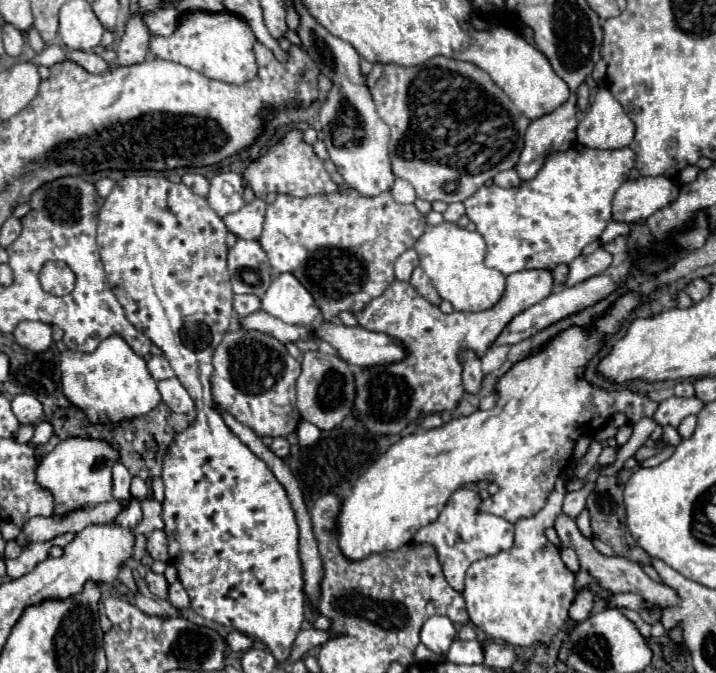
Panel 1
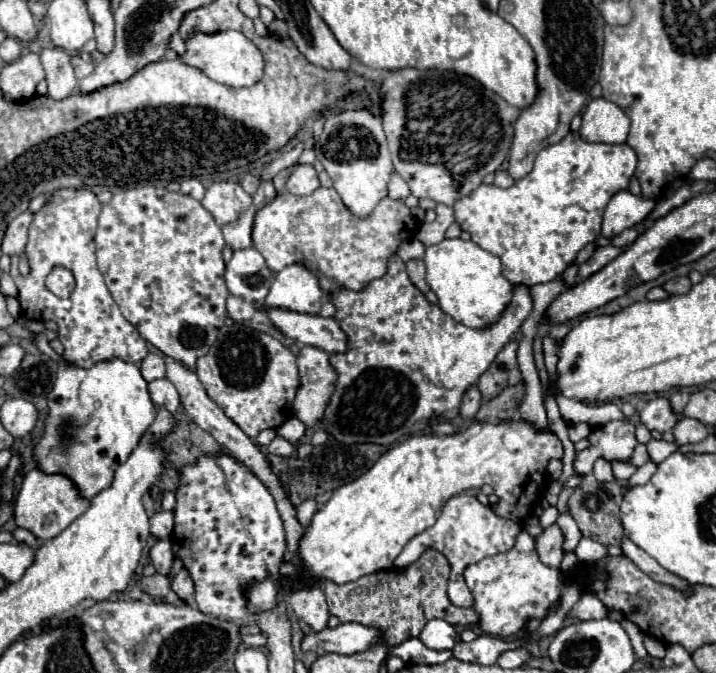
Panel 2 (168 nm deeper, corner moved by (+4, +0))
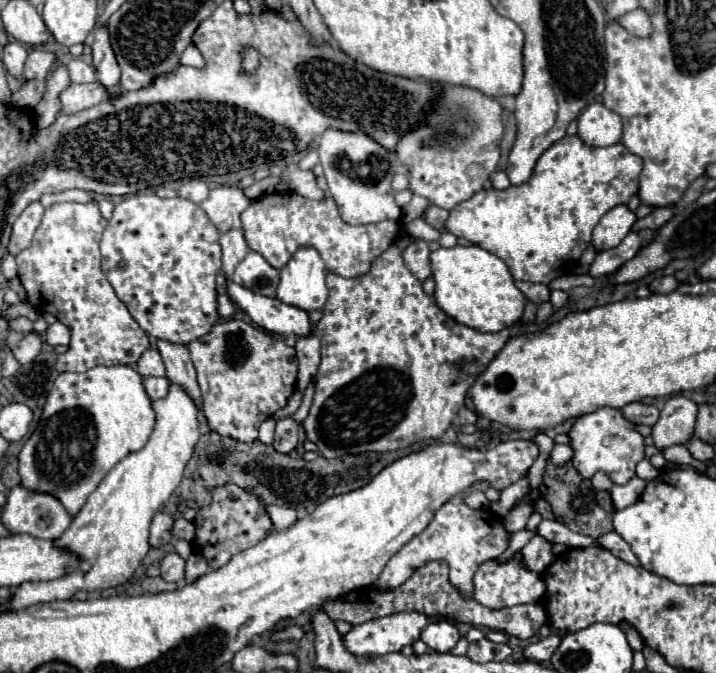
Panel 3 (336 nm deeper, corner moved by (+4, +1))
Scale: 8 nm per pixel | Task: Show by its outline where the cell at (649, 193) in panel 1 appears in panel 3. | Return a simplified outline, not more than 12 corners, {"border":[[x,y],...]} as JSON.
{"border":[[626,205],[608,211],[592,231],[596,253],[618,247],[636,215]]}

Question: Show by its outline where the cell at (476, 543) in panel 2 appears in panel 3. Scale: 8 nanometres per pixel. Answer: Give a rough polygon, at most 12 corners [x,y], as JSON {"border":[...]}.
{"border":[[444,503],[384,567],[374,587],[400,587],[430,561],[472,597],[476,569],[502,555],[500,517]]}

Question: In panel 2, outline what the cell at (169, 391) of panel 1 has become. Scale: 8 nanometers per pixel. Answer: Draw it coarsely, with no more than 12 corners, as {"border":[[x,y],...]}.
{"border":[[168,378],[148,384],[152,402],[180,410],[180,396]]}

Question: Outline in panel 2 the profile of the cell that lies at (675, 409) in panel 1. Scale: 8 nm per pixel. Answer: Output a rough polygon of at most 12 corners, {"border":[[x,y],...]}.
{"border":[[652,398],[638,418],[648,430],[670,432],[682,414],[668,398]]}

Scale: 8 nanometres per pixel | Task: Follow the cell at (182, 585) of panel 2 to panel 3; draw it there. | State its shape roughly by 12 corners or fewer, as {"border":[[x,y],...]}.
{"border":[[200,553],[186,561],[186,581],[208,573],[210,565]]}

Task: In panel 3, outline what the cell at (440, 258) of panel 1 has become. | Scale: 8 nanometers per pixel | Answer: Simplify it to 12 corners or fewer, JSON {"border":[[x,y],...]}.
{"border":[[478,245],[432,251],[434,297],[482,333],[514,329],[526,297]]}

